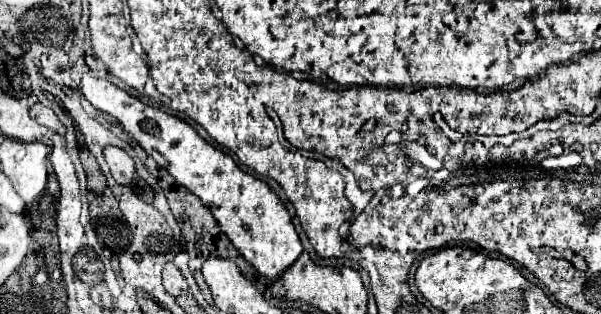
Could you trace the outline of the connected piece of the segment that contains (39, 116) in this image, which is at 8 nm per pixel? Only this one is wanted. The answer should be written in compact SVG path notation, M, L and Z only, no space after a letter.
M35 103L35 105L29 109L29 115L31 115L37 123L49 127L51 131L55 131L55 133L59 133L59 135L65 135L65 125L59 123L59 119L57 119L57 115L53 113L53 109L49 109L49 107L41 105L41 103Z

